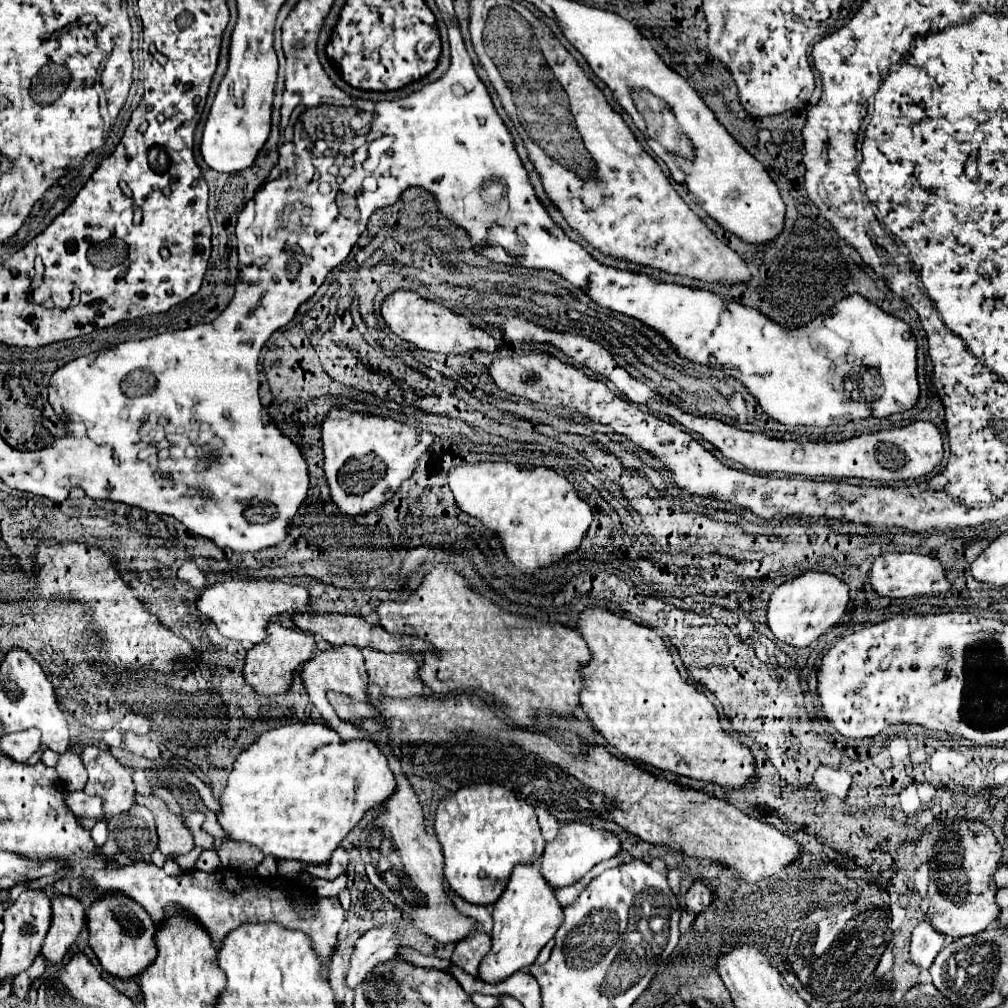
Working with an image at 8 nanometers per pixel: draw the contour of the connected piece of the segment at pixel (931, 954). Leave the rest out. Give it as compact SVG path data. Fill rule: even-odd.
M921 921L913 929L911 947L909 947L909 955L911 955L913 965L917 965L919 969L929 969L933 959L937 957L937 953L943 949L945 941L949 941L949 937L937 935L933 931L933 927L929 927L927 921Z

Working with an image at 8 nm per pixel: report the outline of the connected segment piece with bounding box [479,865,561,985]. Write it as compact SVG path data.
M515 867L505 891L493 905L493 947L479 965L479 979L495 985L515 971L529 967L547 941L553 939L557 925L561 925L561 905L557 903L553 889L541 879L539 867Z

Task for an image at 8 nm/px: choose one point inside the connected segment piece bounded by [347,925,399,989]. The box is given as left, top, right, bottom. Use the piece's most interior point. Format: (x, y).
(378, 945)

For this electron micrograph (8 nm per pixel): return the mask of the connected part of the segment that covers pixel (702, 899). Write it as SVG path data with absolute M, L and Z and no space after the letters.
M697 881L697 883L693 883L689 887L689 891L685 895L685 907L683 907L683 911L699 915L699 913L703 913L709 907L711 899L713 899L711 889L703 881Z

